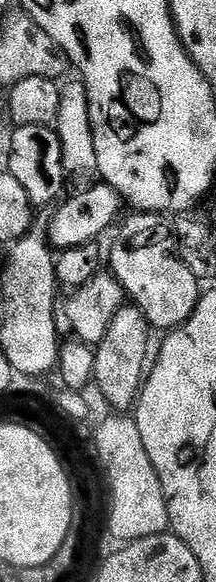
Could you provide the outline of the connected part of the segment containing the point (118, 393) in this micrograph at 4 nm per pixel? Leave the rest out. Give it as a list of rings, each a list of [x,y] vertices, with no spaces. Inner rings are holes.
[[[122,305],[115,319],[111,319],[111,327],[107,327],[107,335],[103,335],[103,339],[95,347],[95,389],[101,392],[102,399],[113,408],[110,410],[129,411],[136,406],[147,373],[147,362],[150,360],[147,351],[150,340],[149,320],[137,310],[136,305]]]

